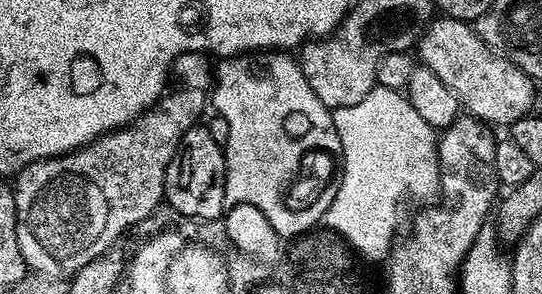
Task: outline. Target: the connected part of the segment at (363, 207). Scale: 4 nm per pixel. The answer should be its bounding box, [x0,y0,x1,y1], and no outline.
[322,87,439,261]

